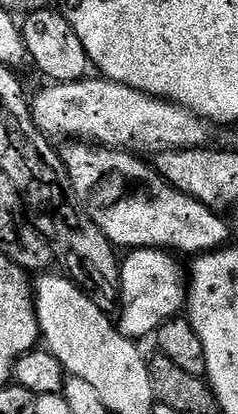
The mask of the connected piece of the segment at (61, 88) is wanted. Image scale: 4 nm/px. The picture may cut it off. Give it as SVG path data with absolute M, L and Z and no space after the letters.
M93 80L46 84L46 89L31 101L33 122L38 131L53 139L80 139L125 151L142 149L137 151L150 155L162 149L196 149L208 142L205 140L209 137L210 126L190 109L123 83Z

